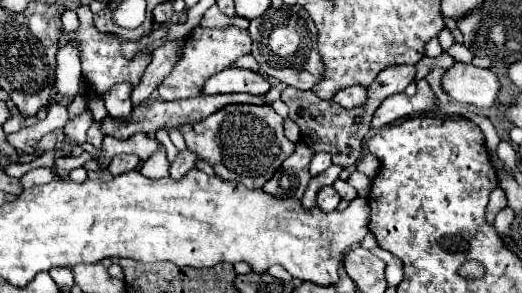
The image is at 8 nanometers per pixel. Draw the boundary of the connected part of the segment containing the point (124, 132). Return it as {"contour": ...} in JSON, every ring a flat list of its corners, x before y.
{"contour":[[233,93,233,95,199,95,199,97,191,97,191,99,181,99,181,101,155,101,149,105,141,105,141,107,133,107,133,113,129,119,111,119,105,117,103,119,103,133,105,135,113,135,119,139,127,139,135,133,155,133,157,129,169,129,169,127,179,127,185,123,193,123,193,121,201,121,217,111,221,111,227,105,239,105,239,103,255,103,255,105,263,105,267,103,265,97,257,97,257,95,247,95,247,93]]}

